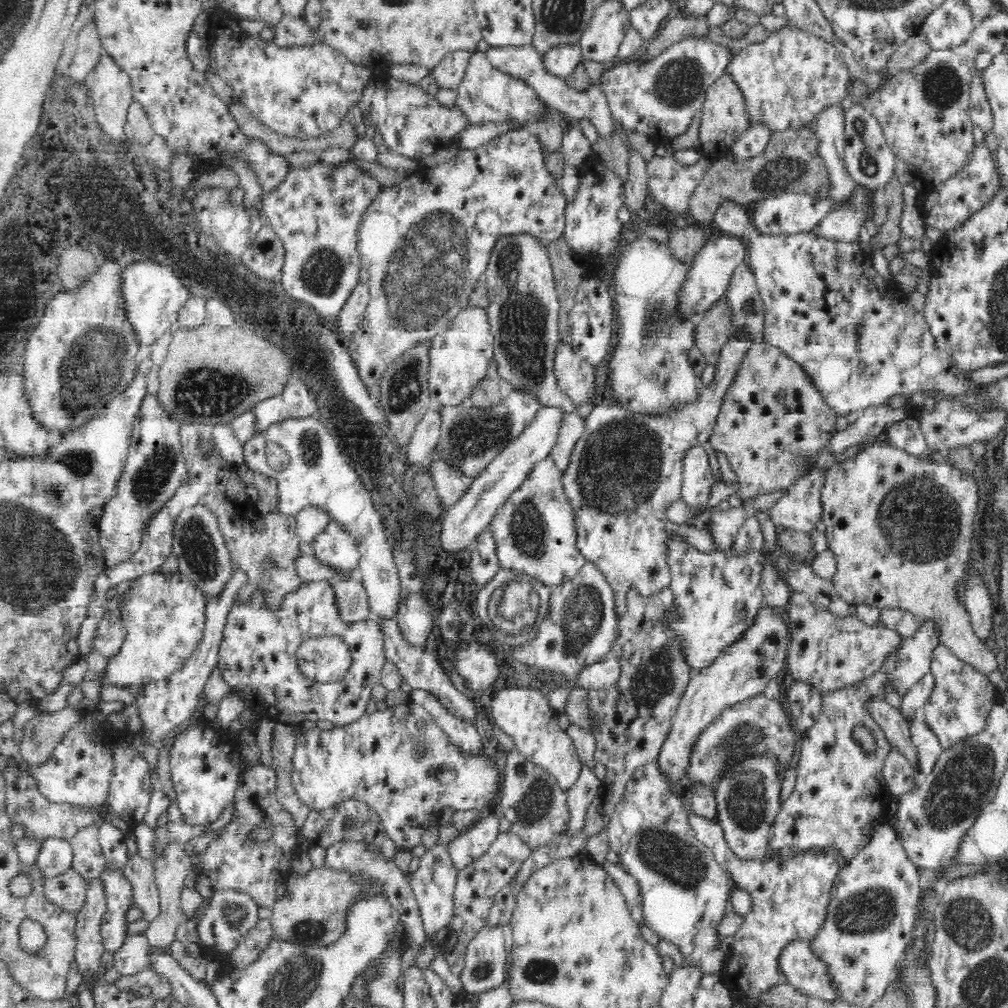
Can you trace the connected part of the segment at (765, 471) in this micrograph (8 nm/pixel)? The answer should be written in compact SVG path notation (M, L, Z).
M761 339L758 340L740 362L732 384L726 388L720 400L720 408L718 408L713 432L709 439L715 451L726 454L732 471L738 476L737 485L740 488L738 486L733 488L728 482L724 483L724 480L718 479L714 492L710 496L710 509L716 508L721 501L728 500L735 492L739 493L741 499L748 499L776 491L785 492L788 486L792 487L799 476L797 457L799 455L815 456L822 448L829 445L830 440L838 434L836 417L837 412L824 402L822 395L798 363L784 356L778 347L765 344Z

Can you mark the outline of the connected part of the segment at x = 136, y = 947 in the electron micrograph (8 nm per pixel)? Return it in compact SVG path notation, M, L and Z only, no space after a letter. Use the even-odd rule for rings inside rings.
M129 936L125 944L113 953L113 966L122 976L133 976L148 970L147 951L149 943L146 937Z

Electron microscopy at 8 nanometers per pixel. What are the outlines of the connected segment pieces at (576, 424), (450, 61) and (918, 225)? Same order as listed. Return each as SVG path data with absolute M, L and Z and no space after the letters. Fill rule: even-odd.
M574 411L562 412L559 426L557 440L549 458L559 471L564 471L567 468L573 447L584 433L585 422Z
M458 48L448 52L432 70L438 86L442 89L457 89L464 76L469 58L474 54L472 48Z
M912 185L903 187L904 209L900 216L900 235L909 243L917 239L922 240L927 229L916 196L918 196L918 192Z

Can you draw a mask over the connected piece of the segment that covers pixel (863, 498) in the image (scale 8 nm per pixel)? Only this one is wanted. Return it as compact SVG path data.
M868 443L860 448L856 456L840 463L832 464L827 470L828 478L826 479L824 490L822 490L822 503L824 503L823 522L827 526L827 539L829 549L836 553L838 558L837 573L832 579L835 589L839 595L851 604L865 602L870 606L893 607L906 609L908 614L913 614L918 621L924 618L939 618L943 622L943 633L941 644L947 647L960 659L970 664L976 671L989 675L998 668L996 654L992 653L978 637L974 635L970 624L970 617L964 605L958 603L954 590L956 582L963 578L965 567L972 552L976 550L974 544L977 516L981 509L981 500L979 499L979 490L976 488L973 479L968 480L966 475L962 475L952 465L933 465L929 461L920 458L918 455L910 455L908 452L892 446L892 444L879 445Z

